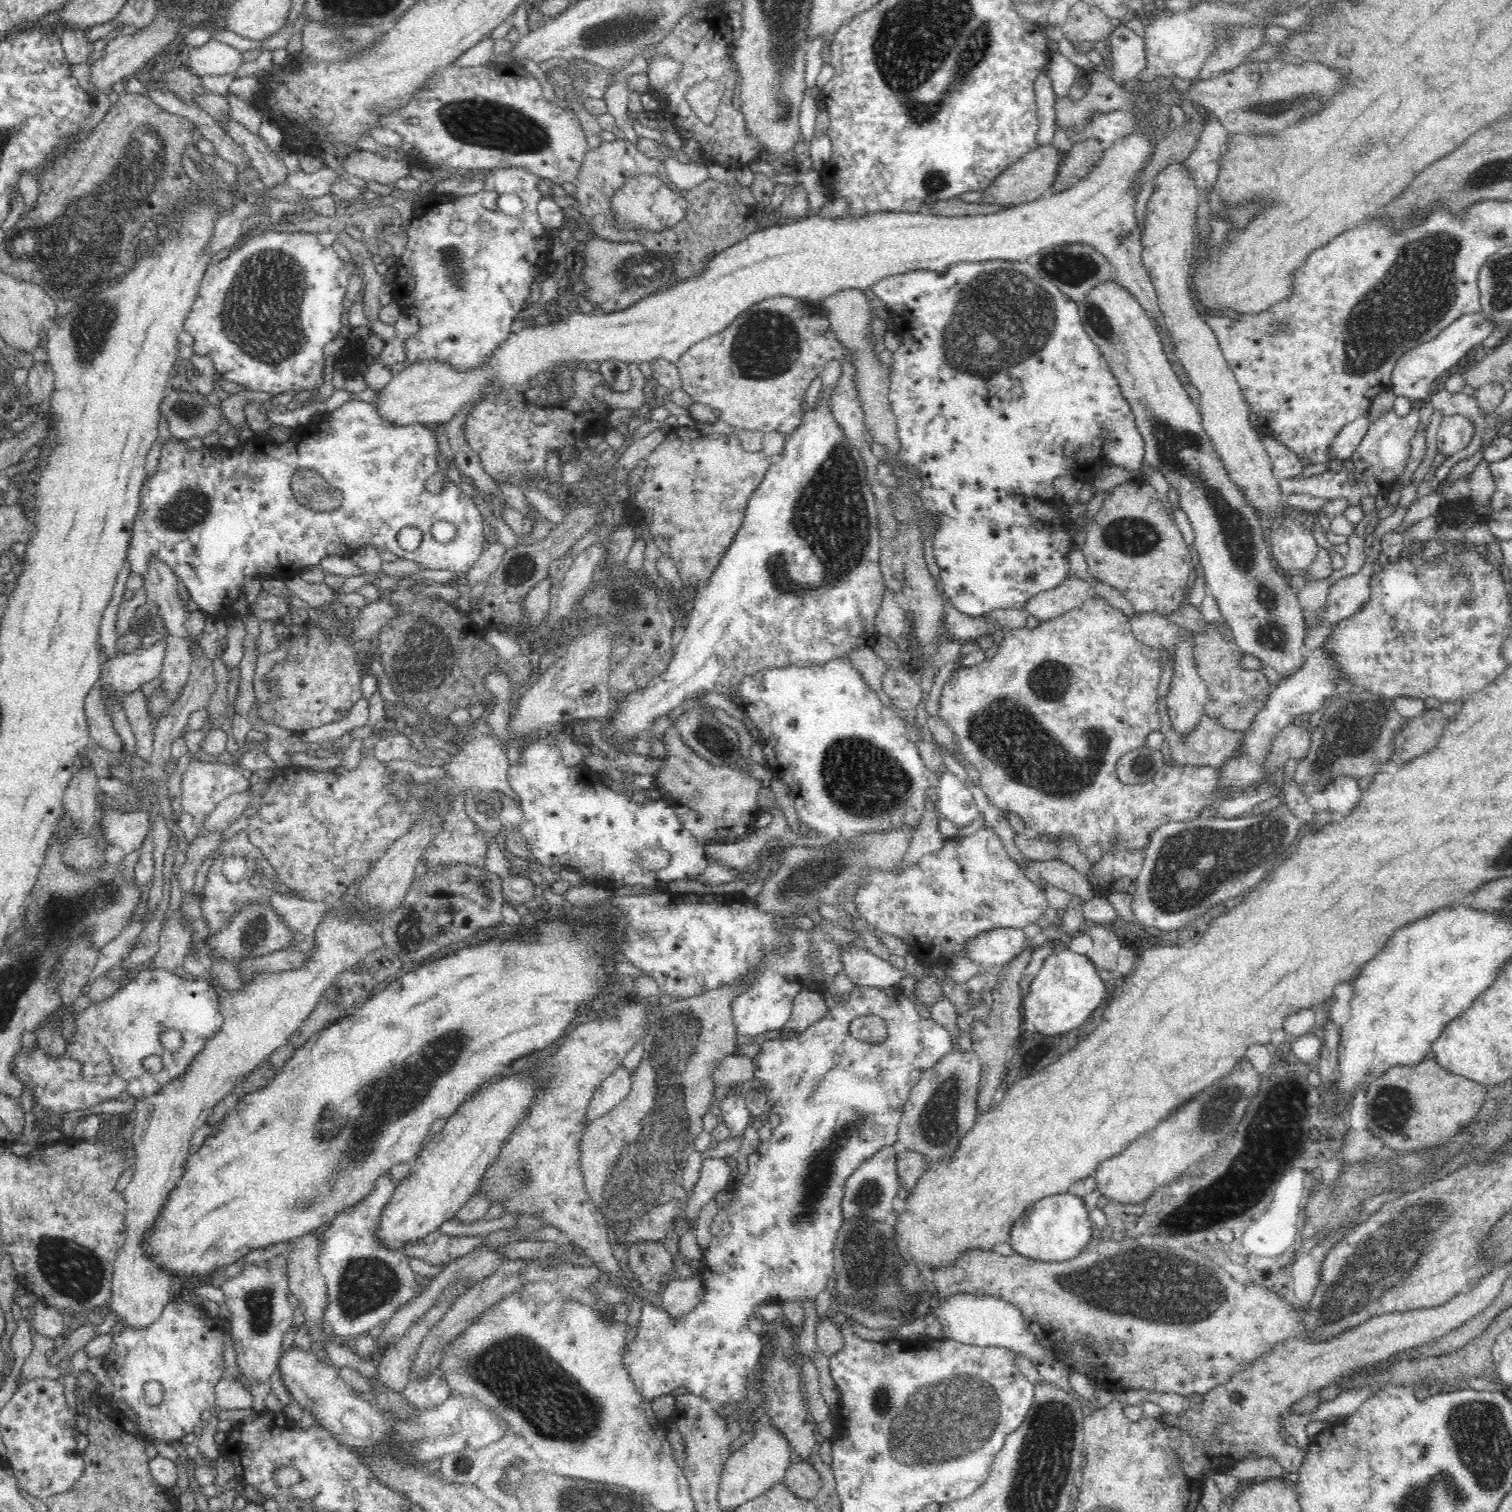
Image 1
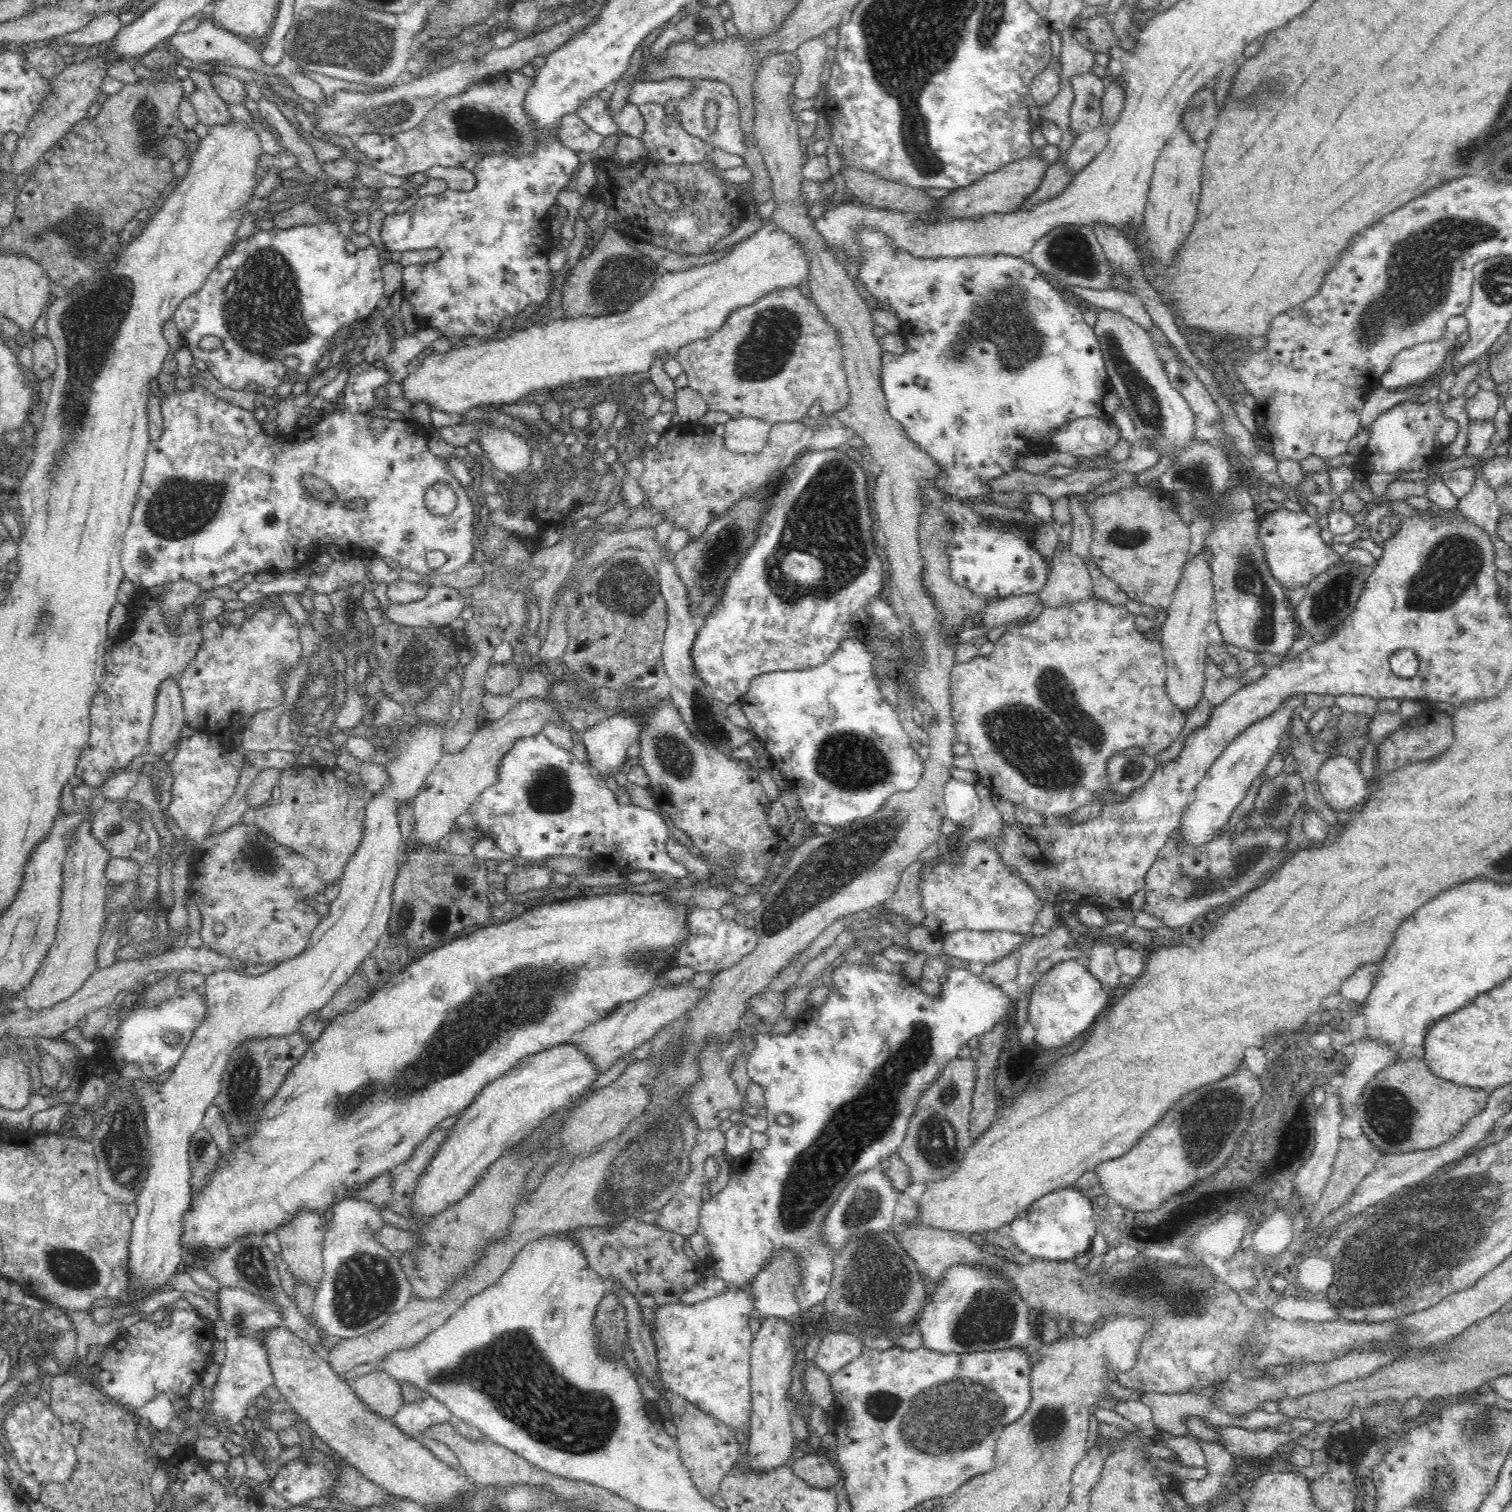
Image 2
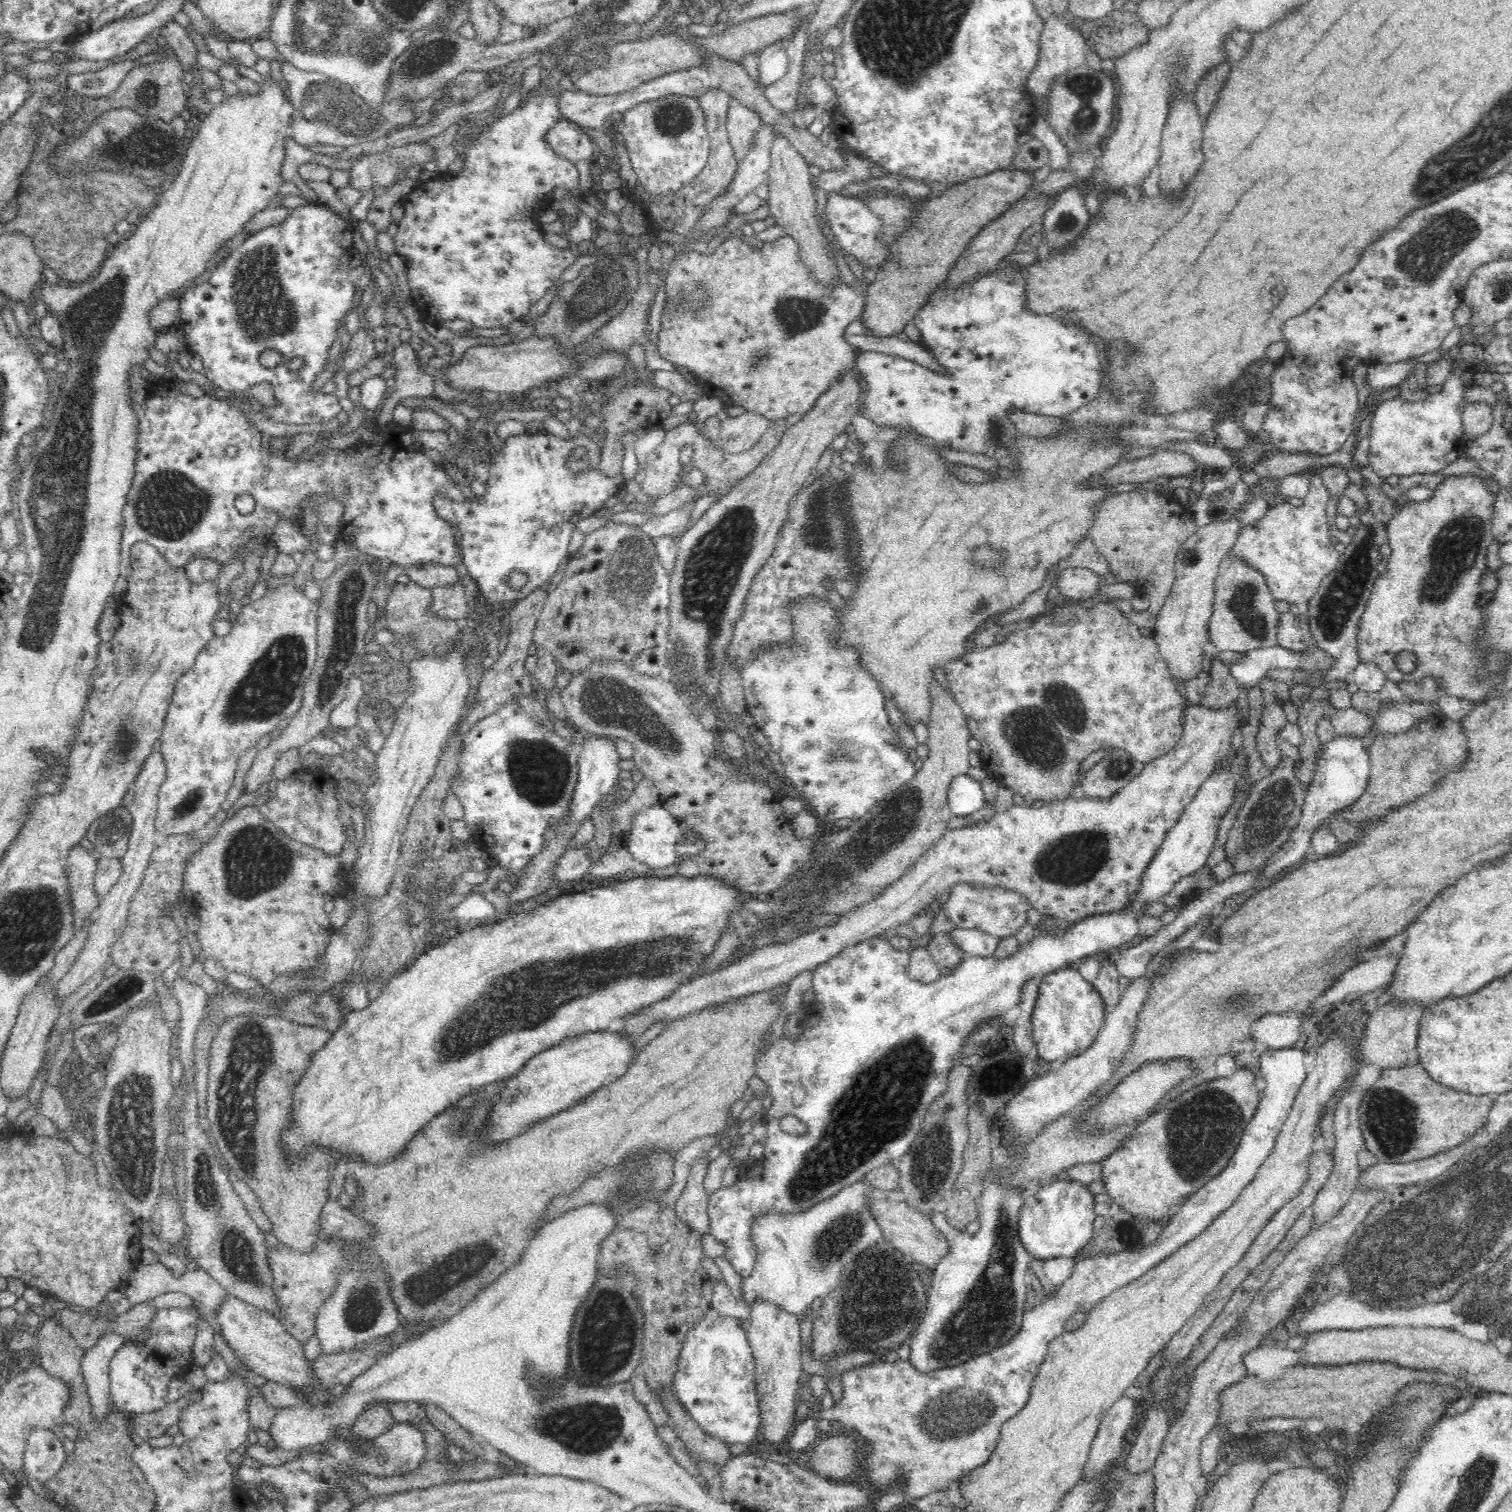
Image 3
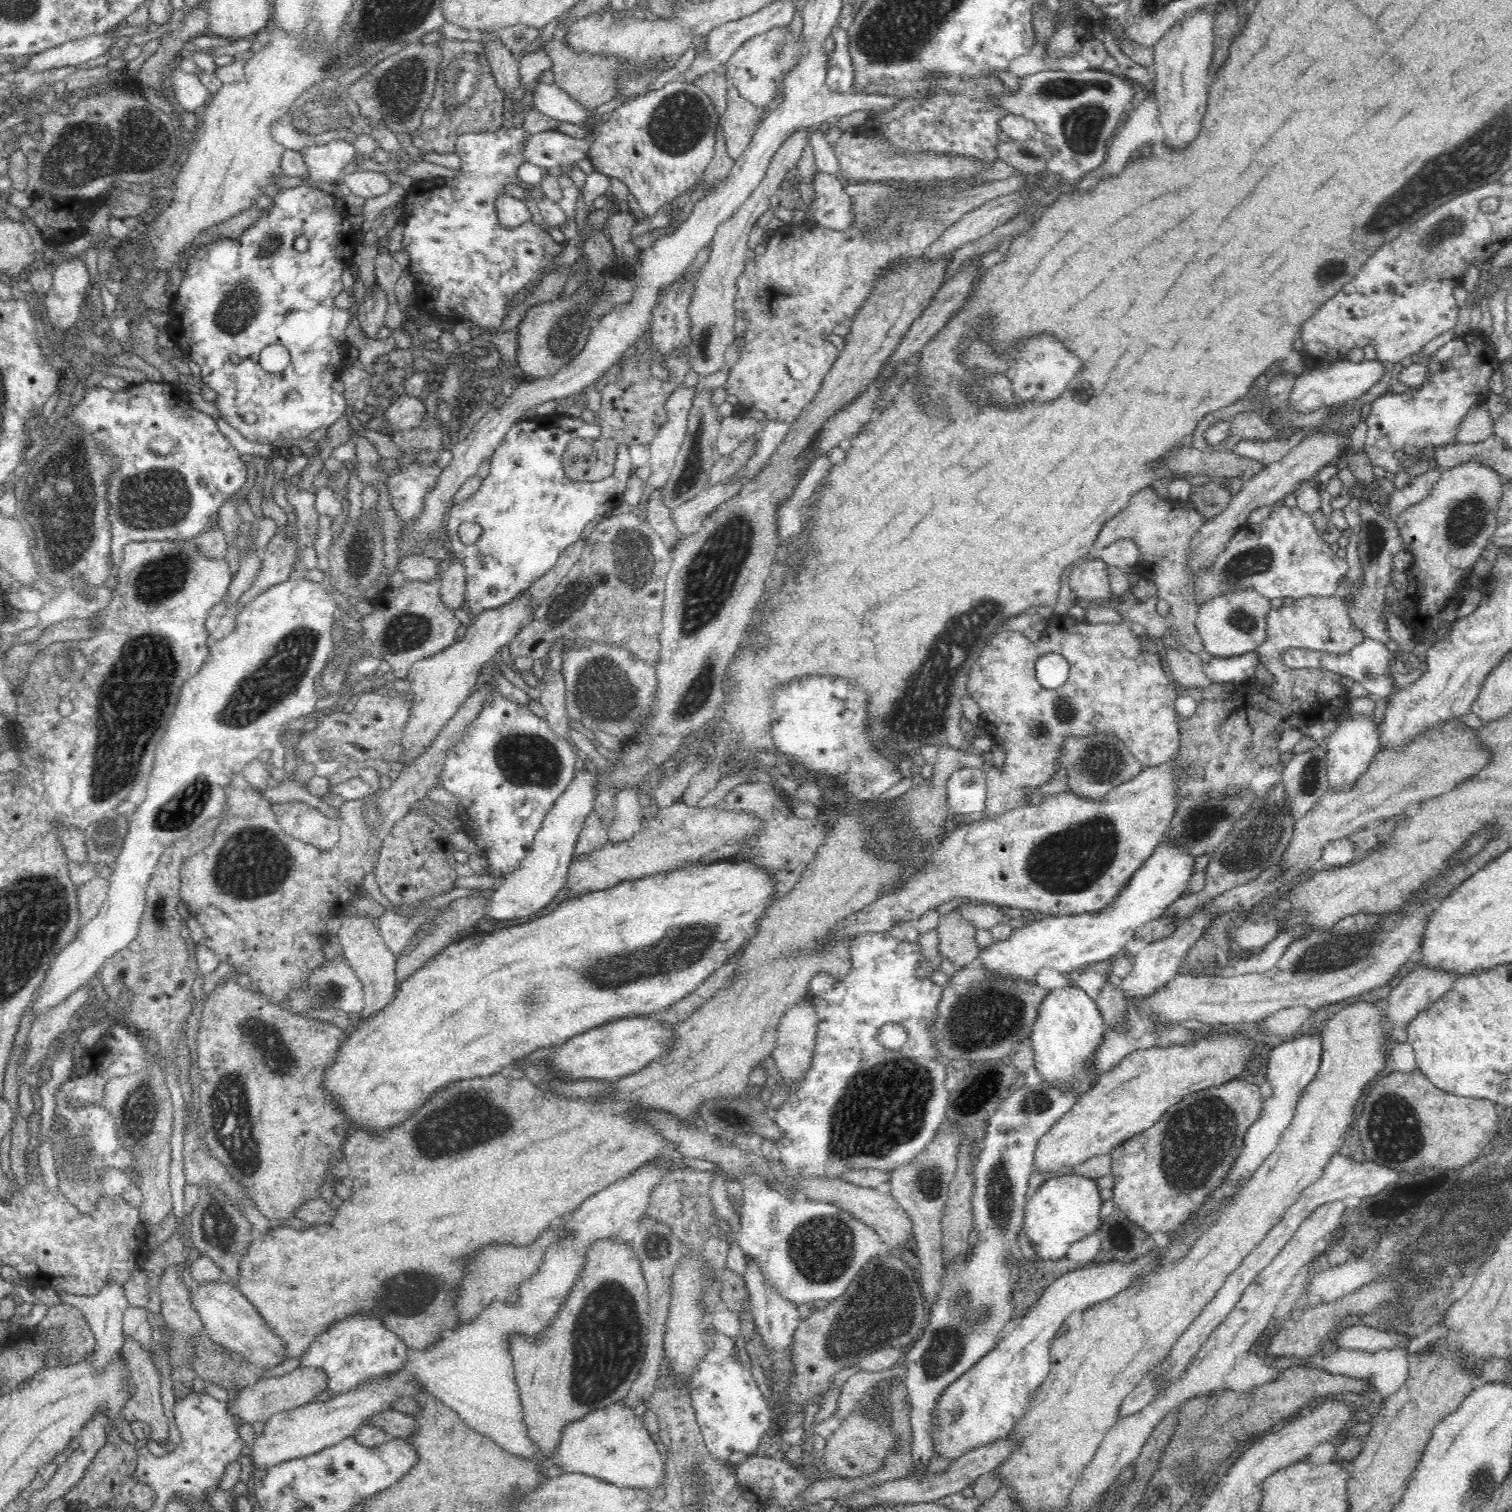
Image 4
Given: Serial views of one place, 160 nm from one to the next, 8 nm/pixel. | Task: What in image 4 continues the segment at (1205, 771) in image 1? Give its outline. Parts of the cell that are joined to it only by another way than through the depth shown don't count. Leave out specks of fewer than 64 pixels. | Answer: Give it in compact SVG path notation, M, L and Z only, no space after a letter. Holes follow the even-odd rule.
M1067 615L1052 617L1047 628L1038 635L1008 630L996 632L986 644L984 656L972 666L967 689L981 712L978 727L992 740L1003 741L1007 754L1004 764L1016 782L1025 784L1031 791L1046 785L1058 771L1057 758L1064 738L1070 734L1087 737L1094 730L1110 733L1124 741L1145 768L1162 766L1175 758L1180 744L1180 715L1174 707L1178 694L1162 669L1159 655L1154 651L1147 655L1142 653L1147 641L1132 634L1126 622L1091 625ZM1050 653L1061 654L1069 662L1069 678L1058 688L1042 688L1035 676L1036 662Z

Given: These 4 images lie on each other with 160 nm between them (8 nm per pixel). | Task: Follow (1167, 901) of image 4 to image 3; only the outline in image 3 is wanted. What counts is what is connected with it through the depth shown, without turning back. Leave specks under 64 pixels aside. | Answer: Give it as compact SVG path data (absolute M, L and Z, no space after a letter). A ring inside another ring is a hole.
M1234 754L1232 760L1228 762L1228 766L1215 770L1213 774L1206 779L1206 782L1200 786L1198 792L1196 792L1196 796L1194 796L1192 802L1188 803L1188 806L1185 806L1184 812L1182 812L1178 822L1168 831L1167 837L1156 851L1155 857L1147 866L1142 882L1140 882L1140 890L1138 890L1138 894L1136 894L1136 900L1130 902L1130 904L1122 910L1114 910L1114 912L1106 914L1091 915L1085 919L1076 921L1071 927L1065 927L1065 925L1063 925L1059 930L1054 928L1050 931L1040 931L1038 936L1034 936L1032 942L1022 944L1022 946L1018 948L1018 952L1012 954L1012 956L996 959L994 956L966 955L962 962L956 966L956 969L942 974L938 980L928 984L910 978L908 971L908 961L911 959L910 951L896 951L890 942L882 940L879 936L870 938L865 942L857 943L855 946L850 946L849 948L842 950L840 954L833 956L829 961L820 963L813 969L811 979L814 998L806 1007L805 1019L802 1020L804 1032L798 1036L797 1040L786 1039L784 1036L782 1036L782 1038L769 1038L759 1053L759 1056L756 1056L755 1074L766 1083L766 1095L770 1095L773 1100L771 1107L766 1110L763 1121L768 1134L763 1158L754 1166L754 1172L747 1173L746 1178L739 1180L734 1186L722 1186L716 1190L716 1192L712 1192L712 1194L708 1196L708 1218L710 1219L709 1233L726 1245L724 1257L730 1261L732 1267L736 1269L736 1273L740 1274L743 1278L748 1278L748 1275L752 1274L752 1271L754 1270L757 1250L749 1236L751 1235L751 1224L758 1215L761 1215L762 1213L797 1213L806 1210L807 1208L816 1206L819 1202L834 1196L839 1190L852 1186L852 1184L858 1181L862 1181L863 1176L870 1173L871 1170L879 1169L880 1166L888 1164L898 1165L899 1161L905 1156L904 1154L910 1150L910 1146L912 1146L912 1142L916 1140L916 1136L920 1134L920 1128L922 1128L922 1122L924 1122L924 1116L926 1116L928 1106L930 1106L936 1098L940 1098L940 1096L944 1094L944 1090L946 1090L946 1086L948 1086L950 1071L954 1066L952 1060L959 1055L958 1051L965 1045L965 1040L970 1036L972 1031L977 1029L978 1025L982 1025L984 1022L987 1022L987 1025L990 1025L993 1021L1002 1019L1008 1010L1019 1005L1021 998L1020 992L1022 992L1024 982L1028 982L1030 978L1034 977L1042 979L1049 973L1061 970L1063 967L1069 966L1070 963L1084 959L1087 956L1108 956L1114 949L1119 949L1123 944L1129 943L1137 938L1139 935L1138 921L1142 915L1147 914L1147 909L1153 903L1161 902L1163 897L1166 897L1182 878L1194 875L1205 865L1206 859L1214 847L1218 825L1228 812L1228 809L1235 802L1237 782L1243 777L1244 773L1248 773L1247 763L1247 756L1244 756L1244 758L1237 758L1237 754ZM784 1116L796 1116L796 1118L799 1118L807 1126L806 1134L795 1135L786 1133L782 1130L780 1127L780 1120L782 1120Z

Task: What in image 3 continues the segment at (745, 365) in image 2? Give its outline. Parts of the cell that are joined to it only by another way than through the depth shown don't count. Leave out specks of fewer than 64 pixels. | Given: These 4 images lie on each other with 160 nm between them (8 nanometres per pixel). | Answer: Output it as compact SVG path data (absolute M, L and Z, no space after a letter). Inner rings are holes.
M739 234L727 236L722 244L711 254L704 255L698 251L689 251L676 255L670 264L666 267L667 278L665 280L665 291L667 300L680 300L683 298L683 307L679 309L668 309L664 307L661 316L661 330L658 333L657 351L661 354L664 360L670 361L674 365L686 366L695 373L696 384L702 387L705 396L716 398L722 401L726 407L741 406L750 413L758 413L764 416L768 421L776 421L786 419L789 414L804 414L812 410L816 400L820 395L824 394L830 385L837 381L847 370L855 367L858 352L853 349L853 346L843 337L844 330L848 324L852 324L854 320L859 320L863 313L865 305L864 280L856 277L856 284L850 286L846 282L842 283L842 279L836 279L831 287L822 285L820 281L816 281L816 277L812 277L810 269L802 263L800 259L800 245L798 241L794 241L790 235L775 238L774 242L765 242L763 247L758 250L753 250L752 246L743 242Z

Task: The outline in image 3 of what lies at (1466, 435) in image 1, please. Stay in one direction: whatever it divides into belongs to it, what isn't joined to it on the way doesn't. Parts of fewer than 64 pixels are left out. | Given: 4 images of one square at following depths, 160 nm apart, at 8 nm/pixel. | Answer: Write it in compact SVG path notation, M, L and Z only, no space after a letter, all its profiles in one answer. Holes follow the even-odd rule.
M1455 352L1449 354L1455 365L1444 381L1440 393L1432 394L1419 402L1408 402L1399 396L1379 404L1372 418L1369 435L1369 467L1382 479L1387 476L1412 476L1441 472L1451 458L1465 447L1463 413L1469 385L1464 385L1462 372L1478 367L1468 366Z

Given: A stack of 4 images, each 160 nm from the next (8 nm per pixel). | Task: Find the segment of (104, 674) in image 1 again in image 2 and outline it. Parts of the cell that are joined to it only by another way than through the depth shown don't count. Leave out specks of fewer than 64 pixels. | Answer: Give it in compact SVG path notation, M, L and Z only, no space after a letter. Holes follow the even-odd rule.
M162 585L153 587L139 586L135 592L133 600L127 605L129 620L125 630L115 639L114 646L106 651L104 681L100 683L96 694L92 699L90 709L91 729L88 742L83 746L77 760L75 775L84 780L86 786L90 788L100 788L106 784L108 778L112 778L132 764L136 756L147 752L149 742L149 732L153 721L154 710L156 710L156 696L160 684L167 679L178 677L182 674L188 662L196 656L198 649L204 641L202 630L199 626L199 617L202 616L200 602L185 608L180 624L180 635L172 636L168 625L164 623L164 615L160 609L158 598L164 592Z

